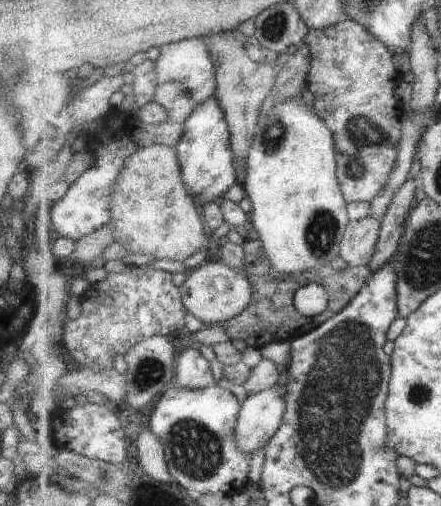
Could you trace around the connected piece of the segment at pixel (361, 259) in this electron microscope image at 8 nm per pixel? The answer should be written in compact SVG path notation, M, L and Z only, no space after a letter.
M372 216L350 221L341 244L341 258L348 267L366 267L376 250L381 222Z

